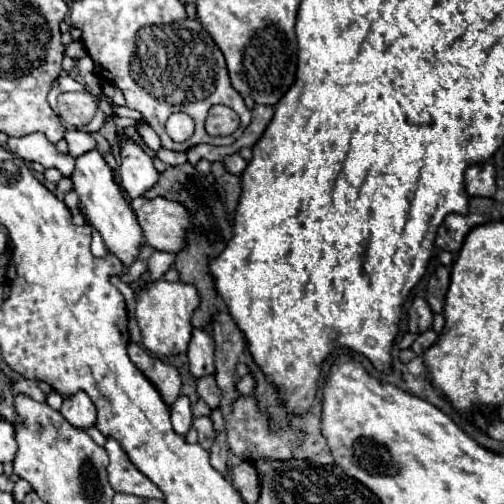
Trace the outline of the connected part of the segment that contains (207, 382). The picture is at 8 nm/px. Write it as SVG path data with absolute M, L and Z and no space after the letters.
M203 377L197 381L197 393L199 397L211 407L217 409L219 401L221 401L221 389L215 383L215 377Z

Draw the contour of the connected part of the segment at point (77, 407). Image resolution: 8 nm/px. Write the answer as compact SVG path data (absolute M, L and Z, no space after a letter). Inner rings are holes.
M77 393L75 397L63 401L61 415L77 429L89 429L95 427L95 405L85 393Z

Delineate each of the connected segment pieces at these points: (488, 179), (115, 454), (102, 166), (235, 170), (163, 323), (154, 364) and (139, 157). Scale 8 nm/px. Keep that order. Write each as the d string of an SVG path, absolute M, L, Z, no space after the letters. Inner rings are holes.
M477 163L465 171L465 189L469 195L493 197L495 195L495 167L493 163Z
M107 439L105 451L109 455L109 483L115 491L137 495L143 499L163 499L163 491L129 461L129 457L115 439Z
M97 149L81 155L77 159L71 181L73 181L75 191L79 193L79 199L81 199L81 205L85 209L89 223L93 225L93 229L99 231L107 249L113 255L117 255L123 261L123 265L131 265L139 253L139 247L143 245L143 229L139 227L139 221L135 219L135 213L131 211L129 203L125 201L125 195L119 183L115 181L113 171L103 159L103 155Z
M239 153L229 155L229 157L223 161L223 165L225 165L225 169L227 169L229 173L233 173L233 175L241 175L241 173L247 169L247 161L245 161Z
M151 281L141 293L137 293L135 319L143 331L143 345L155 355L177 355L187 351L187 343L193 333L191 315L199 307L199 293L195 287L175 281Z
M129 343L127 353L129 353L131 361L143 371L143 375L157 387L163 401L167 405L173 405L173 401L181 393L181 377L179 377L177 367L161 361L159 357L153 357L137 343Z
M123 139L121 141L121 187L125 193L129 193L131 199L145 195L147 189L151 189L159 173L153 165L153 159L135 143Z

